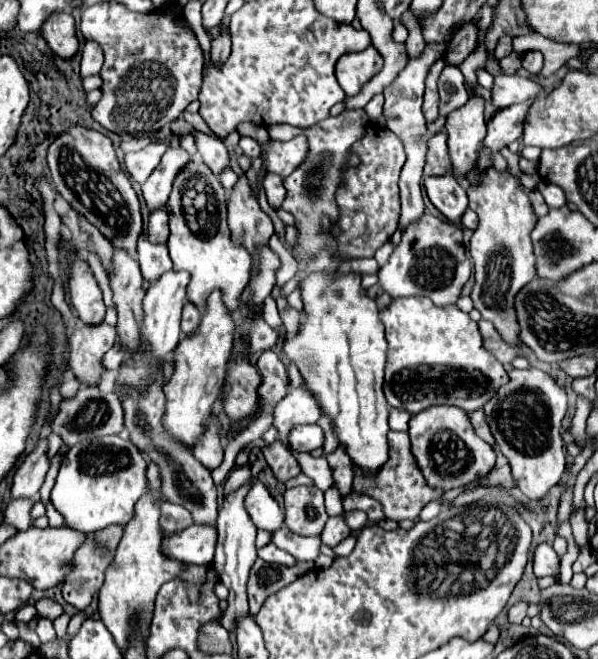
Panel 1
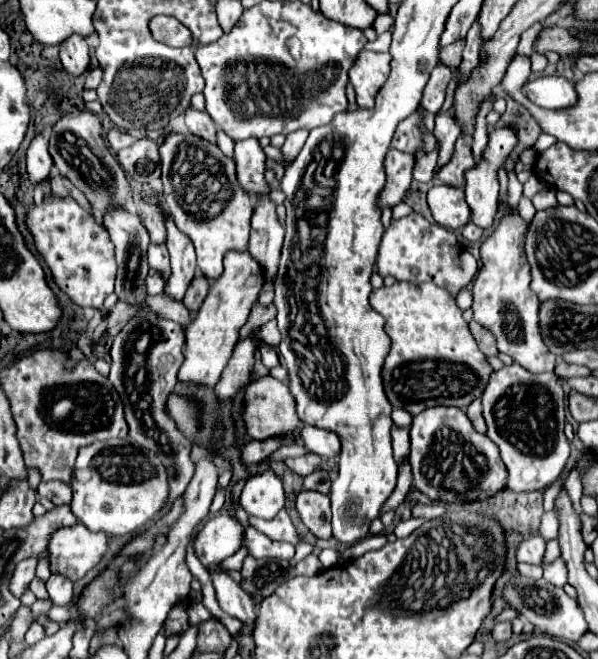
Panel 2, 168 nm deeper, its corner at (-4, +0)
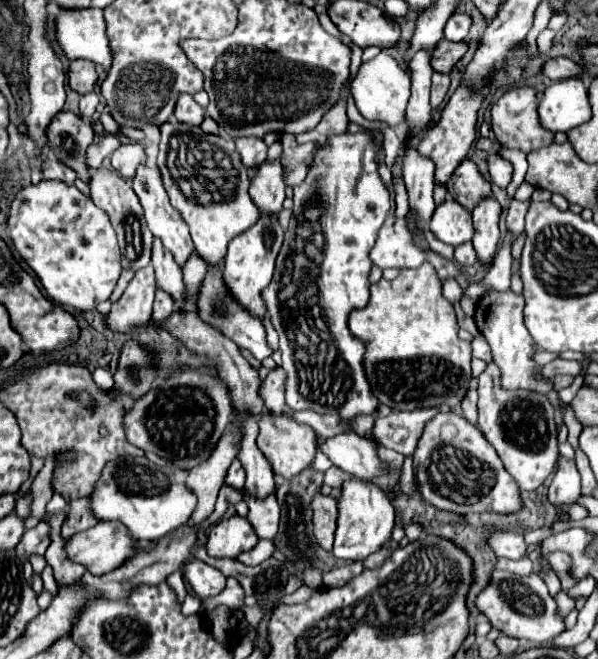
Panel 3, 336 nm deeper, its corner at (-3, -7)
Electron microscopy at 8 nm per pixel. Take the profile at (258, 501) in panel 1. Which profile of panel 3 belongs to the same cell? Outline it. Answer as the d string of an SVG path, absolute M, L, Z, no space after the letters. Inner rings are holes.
M248 417L242 423L242 431L244 437L240 441L238 459L246 469L244 493L254 495L256 499L266 499L266 495L274 495L274 471L270 471L270 461L256 447L256 417Z

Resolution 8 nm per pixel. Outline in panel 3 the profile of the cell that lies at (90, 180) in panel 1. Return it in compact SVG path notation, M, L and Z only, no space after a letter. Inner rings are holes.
M60 111L46 129L48 147L54 151L58 161L76 171L76 175L90 183L90 169L86 165L86 149L94 141L92 123L80 119L74 113Z

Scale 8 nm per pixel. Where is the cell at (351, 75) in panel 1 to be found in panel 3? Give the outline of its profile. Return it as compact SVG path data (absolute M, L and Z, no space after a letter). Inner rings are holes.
M380 53L360 65L358 75L352 81L352 97L362 117L366 117L368 121L382 121L390 127L396 127L404 121L406 103L410 97L410 75L396 63L396 59Z

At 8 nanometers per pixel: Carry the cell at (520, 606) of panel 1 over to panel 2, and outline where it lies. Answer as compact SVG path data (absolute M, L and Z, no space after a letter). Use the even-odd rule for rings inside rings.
M509 622L495 624L493 630L491 630L491 636L493 636L493 640L497 640L497 642L505 642L505 640L509 640L511 634L513 634L513 632L511 632L511 624L509 624Z

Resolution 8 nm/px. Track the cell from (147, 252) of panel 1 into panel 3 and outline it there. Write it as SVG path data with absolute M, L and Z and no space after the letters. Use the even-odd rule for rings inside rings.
M152 269L138 271L128 283L122 299L112 305L106 321L114 331L130 333L136 325L144 325L152 315L156 279Z

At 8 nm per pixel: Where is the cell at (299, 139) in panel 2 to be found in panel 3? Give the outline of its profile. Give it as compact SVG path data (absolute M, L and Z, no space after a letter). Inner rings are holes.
M340 99L326 115L324 119L318 123L318 127L310 133L302 133L296 137L298 143L304 143L304 141L312 141L312 143L318 143L322 141L326 135L332 135L332 133L342 133L346 131L348 127L348 117L346 117L346 103Z

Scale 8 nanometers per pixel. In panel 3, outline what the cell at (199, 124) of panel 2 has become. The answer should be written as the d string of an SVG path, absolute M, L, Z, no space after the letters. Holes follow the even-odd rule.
M180 95L176 109L174 109L174 115L182 123L190 123L194 127L200 127L206 117L206 111L192 99L192 95Z

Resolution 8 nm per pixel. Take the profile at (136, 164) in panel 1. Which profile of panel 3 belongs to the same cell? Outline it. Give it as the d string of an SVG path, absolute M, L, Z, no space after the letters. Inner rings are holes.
M132 143L132 145L120 145L110 163L112 167L122 175L122 177L134 177L138 165L142 165L146 161L146 151L140 143Z

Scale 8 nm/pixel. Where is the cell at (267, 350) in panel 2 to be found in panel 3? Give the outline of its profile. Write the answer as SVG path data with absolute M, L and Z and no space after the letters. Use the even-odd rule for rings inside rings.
M222 263L218 267L208 267L208 275L202 283L202 289L200 289L200 297L198 297L198 303L196 303L196 309L200 313L200 317L204 321L208 321L210 325L218 327L226 337L230 337L238 347L244 347L248 349L258 361L264 361L266 357L272 355L272 349L266 341L266 331L264 331L264 325L260 319L254 319L250 317L238 303L234 303L232 295L228 293L224 281L222 281Z

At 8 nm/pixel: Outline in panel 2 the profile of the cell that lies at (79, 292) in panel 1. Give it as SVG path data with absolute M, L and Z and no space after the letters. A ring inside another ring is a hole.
M45 196L41 204L31 204L25 214L27 230L35 240L35 248L47 262L55 284L79 306L101 308L105 296L113 292L117 264L115 246L109 232L95 222L93 214L83 210L71 196Z

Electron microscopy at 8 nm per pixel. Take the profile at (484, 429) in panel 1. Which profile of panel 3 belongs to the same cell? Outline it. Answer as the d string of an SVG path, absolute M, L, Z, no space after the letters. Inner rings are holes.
M472 387L470 391L468 391L468 395L466 395L466 399L462 401L462 405L460 405L460 409L462 409L462 415L472 423L472 425L476 425L476 417L478 417L478 393L476 393L476 387Z

